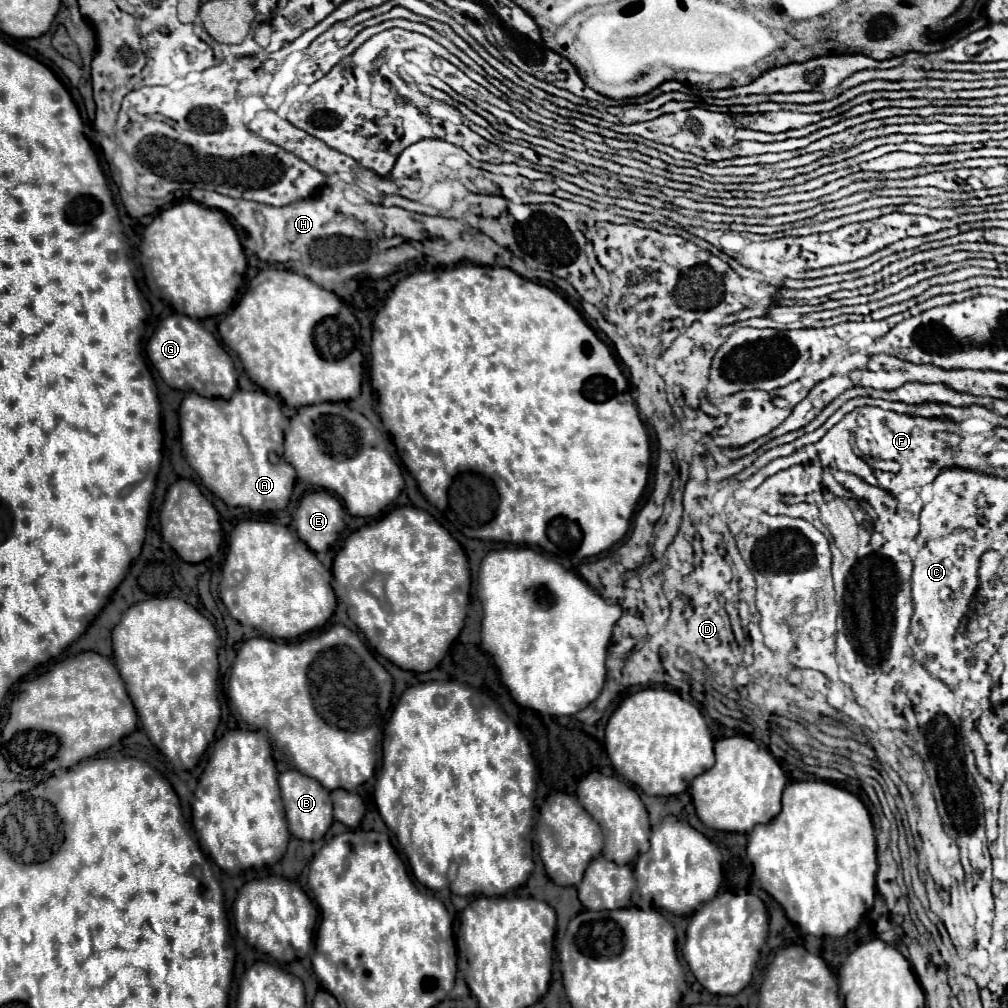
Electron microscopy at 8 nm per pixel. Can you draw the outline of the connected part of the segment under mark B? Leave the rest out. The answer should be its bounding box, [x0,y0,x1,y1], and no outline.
[278,770,334,840]

